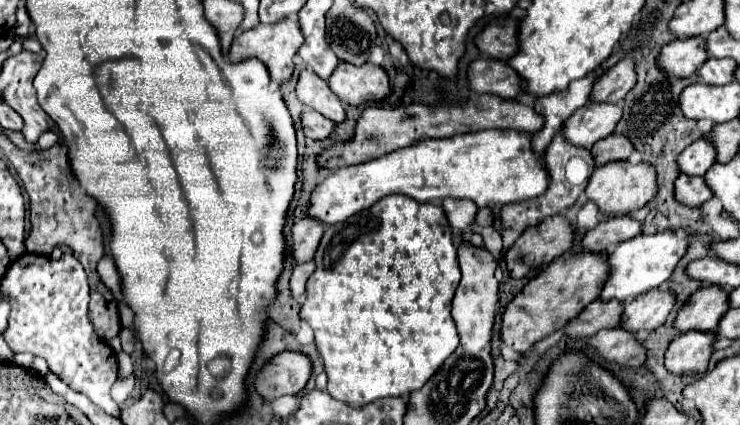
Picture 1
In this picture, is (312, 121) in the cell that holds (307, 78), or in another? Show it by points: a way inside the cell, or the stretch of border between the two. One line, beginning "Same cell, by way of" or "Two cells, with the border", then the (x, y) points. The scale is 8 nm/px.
Two cells, with the border (305, 109), (314, 109), (315, 111), (321, 113), (321, 115), (327, 117), (327, 119), (334, 121), (336, 124)

